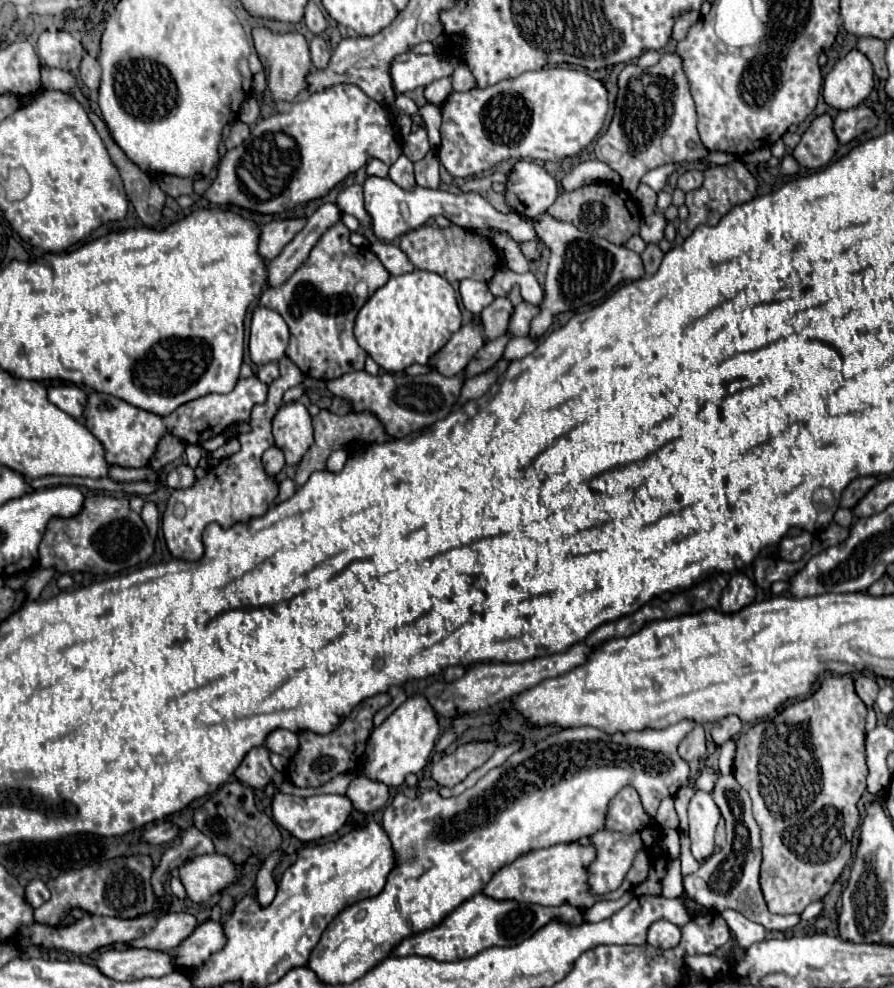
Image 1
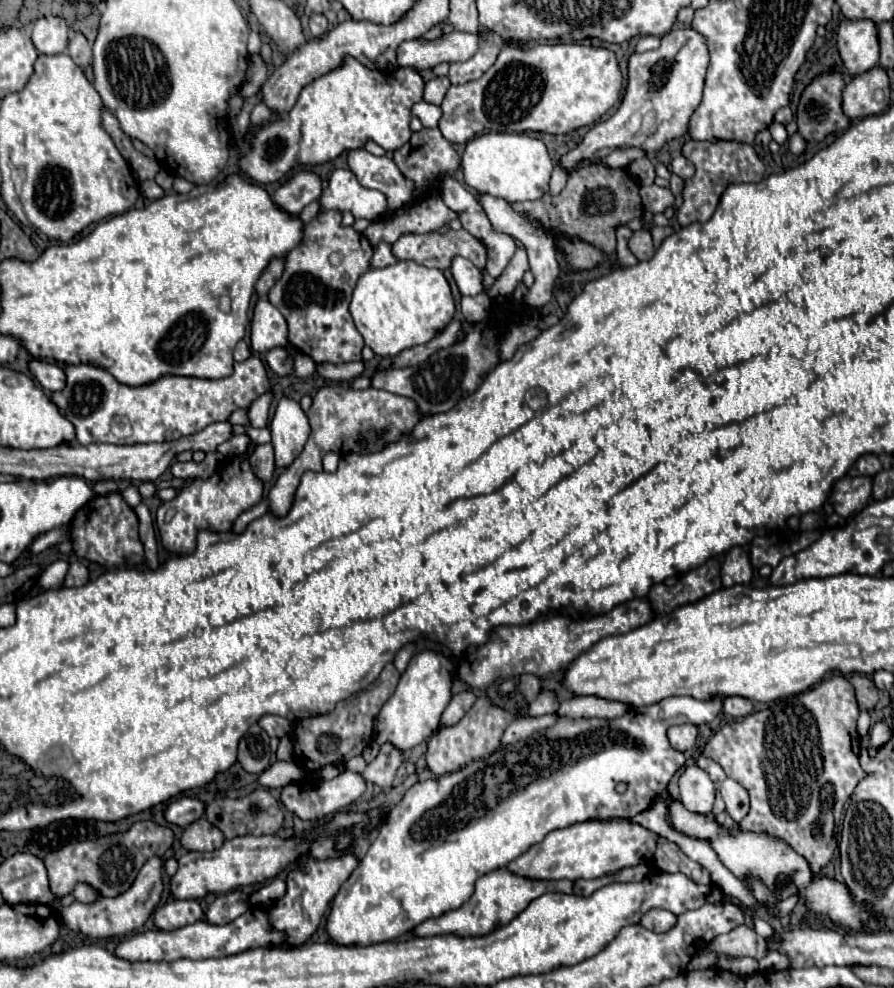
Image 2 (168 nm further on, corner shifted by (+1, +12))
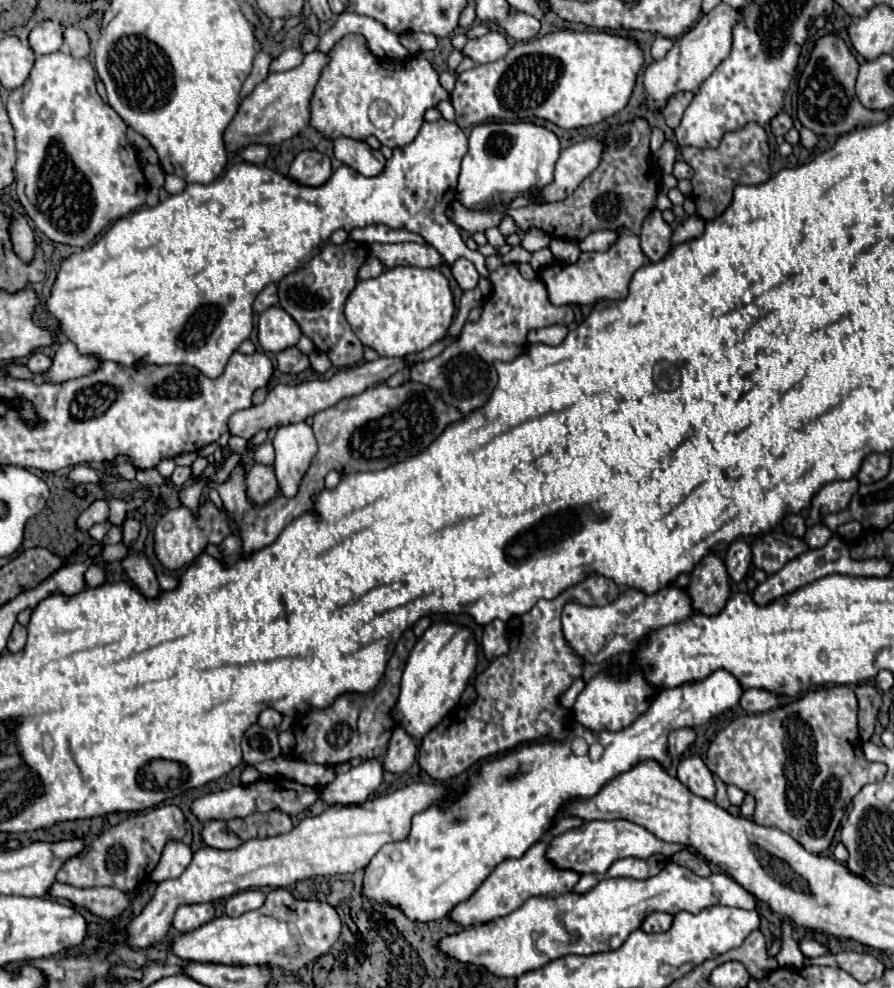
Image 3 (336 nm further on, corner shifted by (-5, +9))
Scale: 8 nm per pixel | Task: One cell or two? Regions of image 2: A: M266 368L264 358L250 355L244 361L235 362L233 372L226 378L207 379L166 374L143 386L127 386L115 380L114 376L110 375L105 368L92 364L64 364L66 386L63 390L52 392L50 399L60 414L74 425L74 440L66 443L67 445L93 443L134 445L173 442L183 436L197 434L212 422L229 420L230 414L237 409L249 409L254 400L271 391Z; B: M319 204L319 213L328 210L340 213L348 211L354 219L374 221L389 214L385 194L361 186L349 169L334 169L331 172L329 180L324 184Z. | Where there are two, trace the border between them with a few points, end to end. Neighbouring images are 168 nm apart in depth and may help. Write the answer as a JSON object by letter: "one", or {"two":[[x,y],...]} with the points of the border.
{"A":"one","B":"one"}

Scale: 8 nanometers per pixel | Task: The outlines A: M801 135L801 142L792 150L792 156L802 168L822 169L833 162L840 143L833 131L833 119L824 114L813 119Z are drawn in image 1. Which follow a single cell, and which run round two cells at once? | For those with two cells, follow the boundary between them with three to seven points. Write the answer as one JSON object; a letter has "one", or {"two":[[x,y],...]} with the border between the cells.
{"A":"one"}

